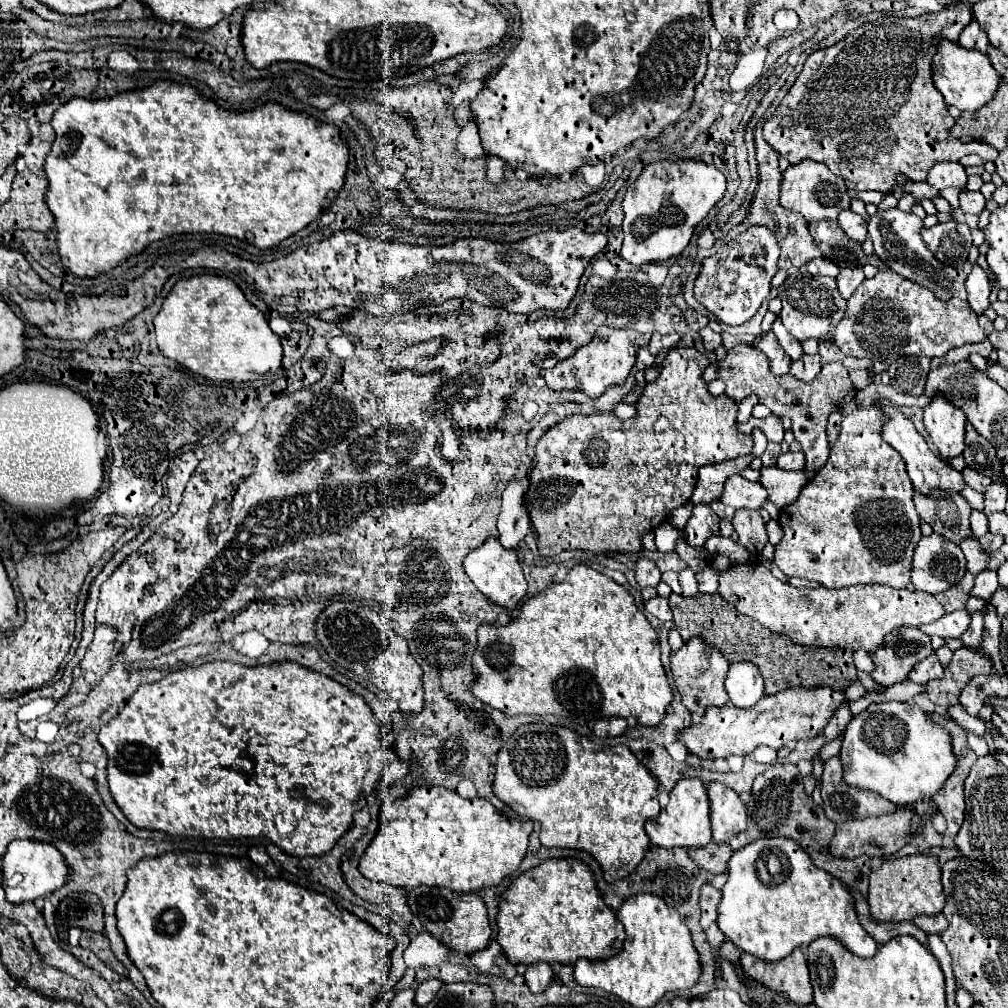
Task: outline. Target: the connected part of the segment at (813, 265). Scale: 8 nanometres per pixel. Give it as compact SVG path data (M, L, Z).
M813 259L813 261L809 261L809 271L813 273L813 275L829 275L829 277L837 277L839 275L839 267L837 265L833 265L831 261L827 261L827 259Z

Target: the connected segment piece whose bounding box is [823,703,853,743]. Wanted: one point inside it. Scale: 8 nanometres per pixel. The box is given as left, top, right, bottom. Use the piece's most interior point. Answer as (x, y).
(840, 720)

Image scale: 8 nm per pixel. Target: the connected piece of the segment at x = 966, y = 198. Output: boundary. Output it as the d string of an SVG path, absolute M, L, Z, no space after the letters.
M961 191L959 201L961 201L961 209L965 213L975 213L975 215L979 215L987 203L987 199L979 191Z

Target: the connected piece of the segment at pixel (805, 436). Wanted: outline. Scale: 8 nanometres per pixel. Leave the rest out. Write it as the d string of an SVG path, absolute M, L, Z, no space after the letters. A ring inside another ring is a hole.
M743 343L729 349L721 361L713 361L709 367L705 367L703 381L711 383L713 379L721 379L727 385L725 393L729 399L741 401L747 395L757 395L759 403L767 405L773 411L773 415L789 417L793 421L793 435L801 443L803 453L805 453L803 473L809 479L815 475L815 471L819 471L819 467L823 467L823 463L827 461L829 451L831 451L829 441L827 441L827 417L833 411L843 409L857 393L843 363L823 365L823 369L815 377L815 381L803 383L803 381L795 379L791 373L775 377L769 371L767 355L763 355L763 351L759 351L757 347L743 345Z

